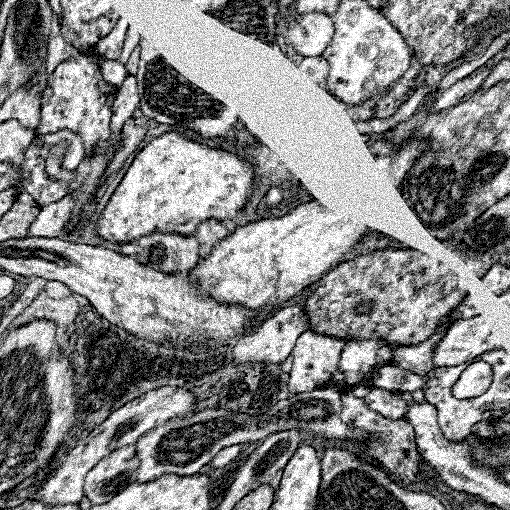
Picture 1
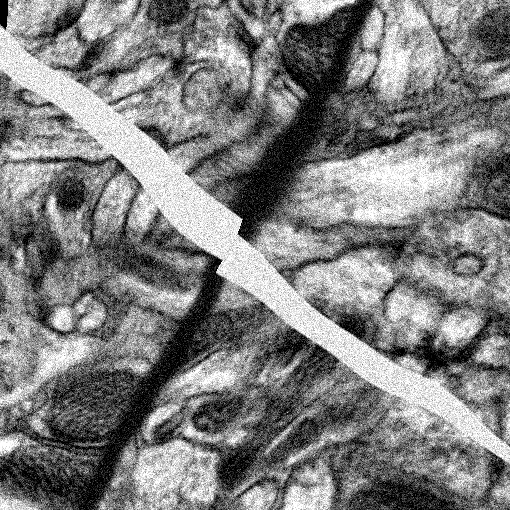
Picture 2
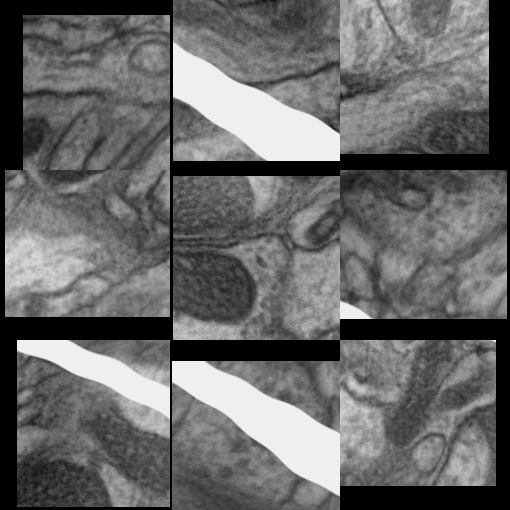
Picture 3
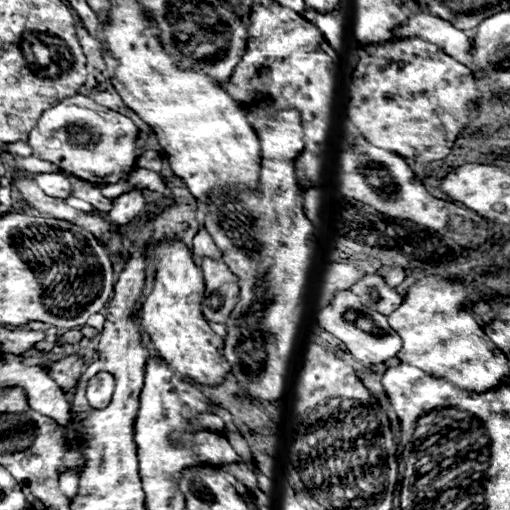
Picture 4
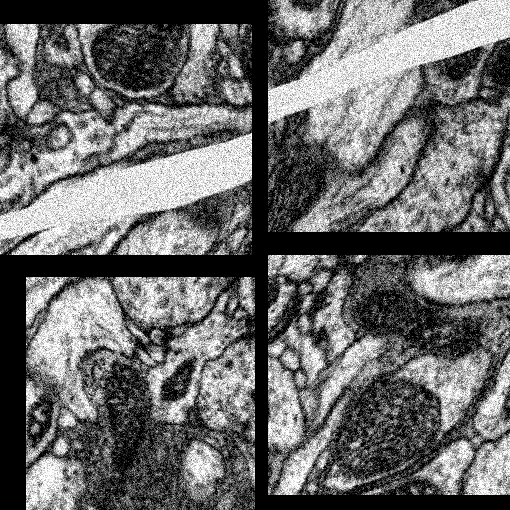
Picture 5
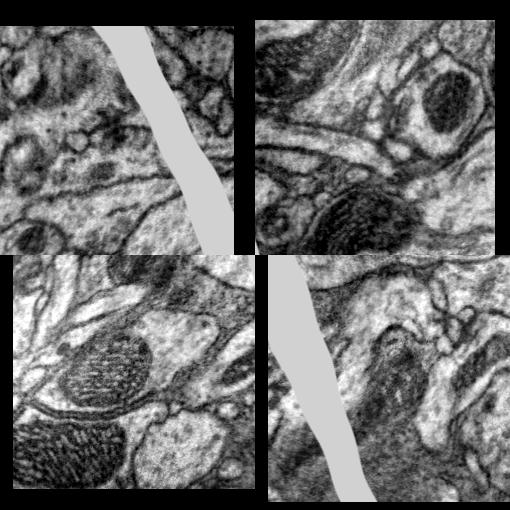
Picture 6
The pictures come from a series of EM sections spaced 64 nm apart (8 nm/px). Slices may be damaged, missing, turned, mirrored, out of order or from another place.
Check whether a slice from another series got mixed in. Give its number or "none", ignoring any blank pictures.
none

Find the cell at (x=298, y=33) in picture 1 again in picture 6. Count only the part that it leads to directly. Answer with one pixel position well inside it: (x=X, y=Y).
(x=388, y=81)

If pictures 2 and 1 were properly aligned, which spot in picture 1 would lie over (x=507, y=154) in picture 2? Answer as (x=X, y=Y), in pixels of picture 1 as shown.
(x=435, y=166)

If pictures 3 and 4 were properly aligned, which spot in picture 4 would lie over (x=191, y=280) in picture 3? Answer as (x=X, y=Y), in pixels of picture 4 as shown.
(x=450, y=463)

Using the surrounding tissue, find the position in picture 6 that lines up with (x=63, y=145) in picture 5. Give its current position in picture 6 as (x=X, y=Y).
(x=144, y=148)

